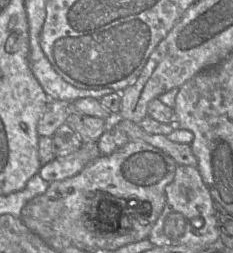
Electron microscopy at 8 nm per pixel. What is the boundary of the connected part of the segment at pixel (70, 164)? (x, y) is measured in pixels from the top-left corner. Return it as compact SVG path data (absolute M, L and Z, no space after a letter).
M83 144L75 153L55 158L42 166L38 175L48 183L61 181L78 174L87 164L100 156L96 144Z

